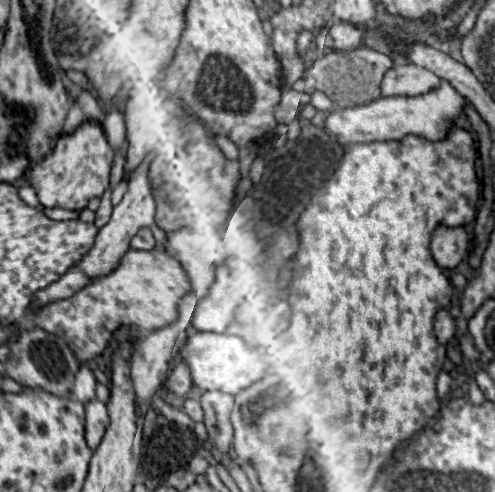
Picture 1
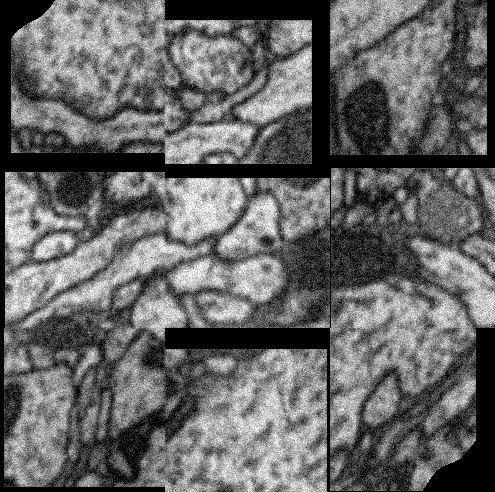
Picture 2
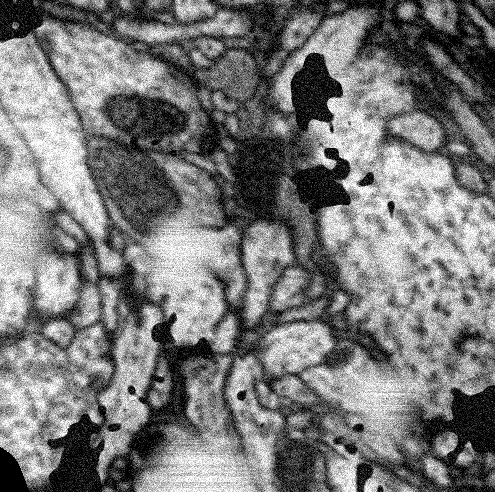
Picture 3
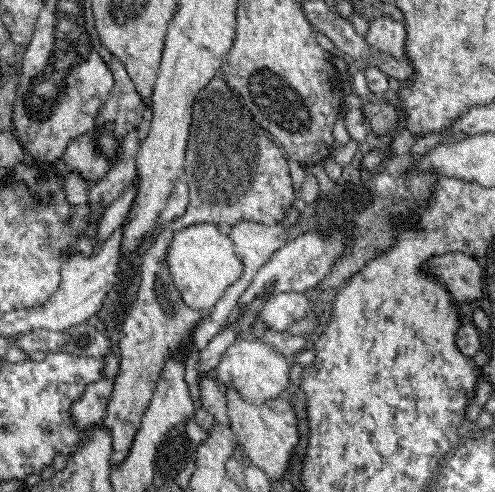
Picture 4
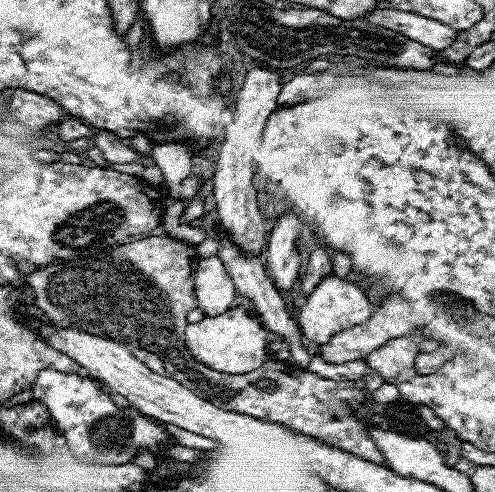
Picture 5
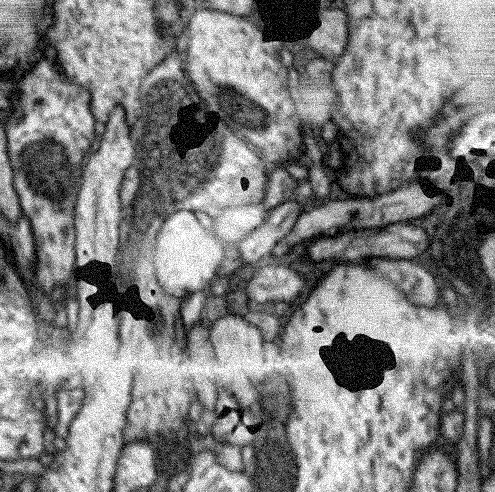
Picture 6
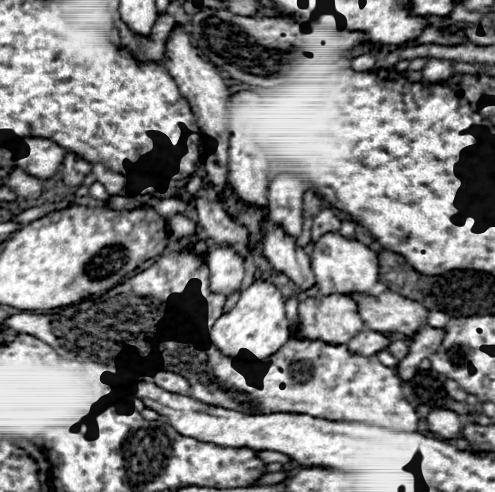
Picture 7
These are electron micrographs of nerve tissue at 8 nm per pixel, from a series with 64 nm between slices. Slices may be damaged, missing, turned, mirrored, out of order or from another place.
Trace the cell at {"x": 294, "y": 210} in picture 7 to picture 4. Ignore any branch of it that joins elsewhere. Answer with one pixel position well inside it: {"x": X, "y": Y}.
{"x": 282, "y": 310}

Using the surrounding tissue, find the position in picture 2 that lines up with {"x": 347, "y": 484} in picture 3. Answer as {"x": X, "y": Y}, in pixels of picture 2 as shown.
{"x": 54, "y": 377}

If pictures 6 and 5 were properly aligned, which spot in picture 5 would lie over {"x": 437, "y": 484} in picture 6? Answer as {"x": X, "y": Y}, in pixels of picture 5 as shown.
{"x": 493, "y": 134}

